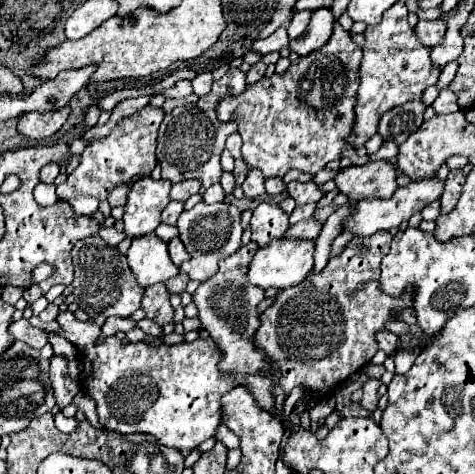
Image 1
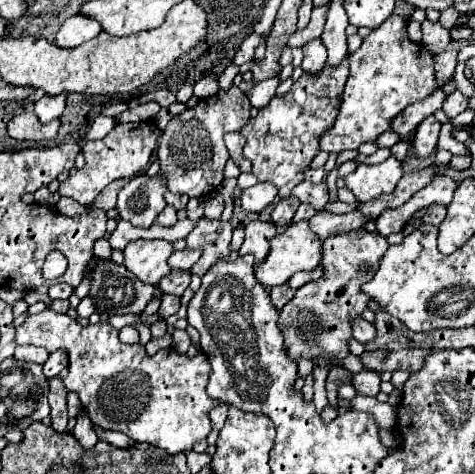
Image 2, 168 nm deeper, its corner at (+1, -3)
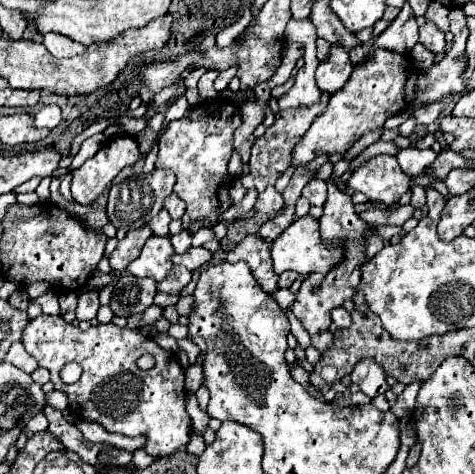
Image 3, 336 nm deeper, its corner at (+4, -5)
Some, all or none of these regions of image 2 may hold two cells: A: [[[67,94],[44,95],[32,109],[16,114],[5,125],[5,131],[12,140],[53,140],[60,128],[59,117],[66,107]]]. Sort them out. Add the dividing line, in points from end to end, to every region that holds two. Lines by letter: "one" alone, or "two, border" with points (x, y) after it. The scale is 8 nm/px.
A: two, border (32, 109), (33, 113), (43, 122), (48, 122), (53, 118), (58, 119)

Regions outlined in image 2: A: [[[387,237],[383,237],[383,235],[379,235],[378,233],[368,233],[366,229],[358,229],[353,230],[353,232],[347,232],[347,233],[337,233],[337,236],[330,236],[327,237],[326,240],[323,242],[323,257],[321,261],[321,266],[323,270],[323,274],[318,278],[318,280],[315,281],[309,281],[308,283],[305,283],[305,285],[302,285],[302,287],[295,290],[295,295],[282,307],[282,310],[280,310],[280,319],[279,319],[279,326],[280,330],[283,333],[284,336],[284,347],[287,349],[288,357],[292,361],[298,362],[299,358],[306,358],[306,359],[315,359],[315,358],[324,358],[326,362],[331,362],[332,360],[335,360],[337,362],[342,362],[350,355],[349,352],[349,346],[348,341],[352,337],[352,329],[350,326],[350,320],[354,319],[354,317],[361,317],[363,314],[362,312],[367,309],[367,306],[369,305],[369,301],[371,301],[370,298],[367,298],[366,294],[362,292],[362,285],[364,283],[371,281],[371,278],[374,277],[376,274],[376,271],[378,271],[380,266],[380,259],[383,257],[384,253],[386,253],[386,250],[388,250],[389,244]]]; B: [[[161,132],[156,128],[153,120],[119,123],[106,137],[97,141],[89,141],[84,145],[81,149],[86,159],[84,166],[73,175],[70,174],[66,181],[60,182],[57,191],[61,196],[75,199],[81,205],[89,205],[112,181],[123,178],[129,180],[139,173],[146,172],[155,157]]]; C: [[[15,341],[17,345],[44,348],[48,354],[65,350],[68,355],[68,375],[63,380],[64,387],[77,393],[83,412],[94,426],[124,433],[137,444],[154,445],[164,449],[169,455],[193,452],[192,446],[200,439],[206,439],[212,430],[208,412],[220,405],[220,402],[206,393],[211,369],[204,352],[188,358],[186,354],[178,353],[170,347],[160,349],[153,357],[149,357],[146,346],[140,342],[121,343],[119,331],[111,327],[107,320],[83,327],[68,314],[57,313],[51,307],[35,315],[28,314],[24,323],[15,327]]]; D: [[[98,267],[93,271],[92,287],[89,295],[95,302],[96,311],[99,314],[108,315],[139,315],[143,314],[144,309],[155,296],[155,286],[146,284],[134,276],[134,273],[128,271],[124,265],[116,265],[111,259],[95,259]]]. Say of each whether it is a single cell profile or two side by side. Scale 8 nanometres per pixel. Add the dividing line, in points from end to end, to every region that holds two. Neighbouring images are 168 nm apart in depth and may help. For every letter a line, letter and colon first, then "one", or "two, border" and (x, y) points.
A: one
B: one
C: one
D: one

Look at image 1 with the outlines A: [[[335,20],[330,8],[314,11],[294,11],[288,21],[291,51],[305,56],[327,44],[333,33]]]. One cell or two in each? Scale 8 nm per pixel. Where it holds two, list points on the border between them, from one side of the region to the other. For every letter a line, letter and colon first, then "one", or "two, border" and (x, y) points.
A: two, border (312, 11), (304, 32), (299, 37), (290, 40)

